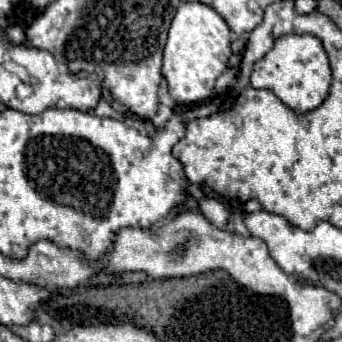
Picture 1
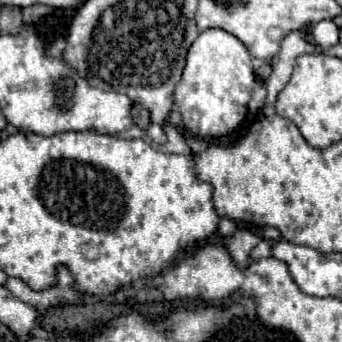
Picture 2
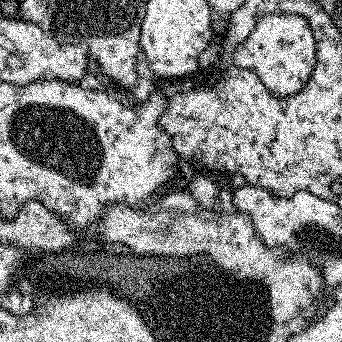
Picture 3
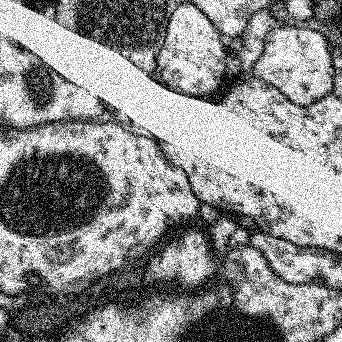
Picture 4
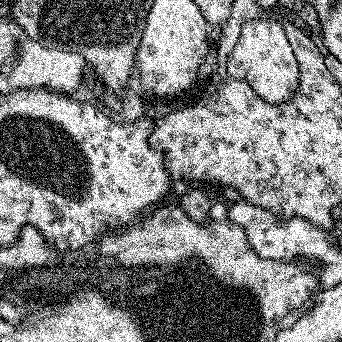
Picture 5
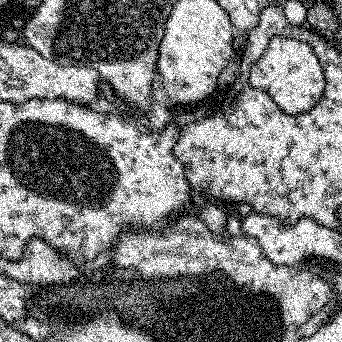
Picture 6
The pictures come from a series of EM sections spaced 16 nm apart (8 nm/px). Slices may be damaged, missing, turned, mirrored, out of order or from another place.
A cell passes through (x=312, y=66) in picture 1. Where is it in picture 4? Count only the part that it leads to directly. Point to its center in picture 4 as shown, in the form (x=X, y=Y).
(x=298, y=66)

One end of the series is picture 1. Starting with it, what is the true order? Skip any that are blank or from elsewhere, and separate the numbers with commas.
1, 3, 6, 5, 2, 4

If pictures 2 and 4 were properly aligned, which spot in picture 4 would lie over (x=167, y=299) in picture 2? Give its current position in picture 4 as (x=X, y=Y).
(x=145, y=285)

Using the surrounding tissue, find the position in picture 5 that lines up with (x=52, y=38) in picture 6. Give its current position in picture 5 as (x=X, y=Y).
(x=38, y=16)

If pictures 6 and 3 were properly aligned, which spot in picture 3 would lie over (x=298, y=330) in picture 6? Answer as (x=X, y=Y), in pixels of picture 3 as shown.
(x=287, y=325)

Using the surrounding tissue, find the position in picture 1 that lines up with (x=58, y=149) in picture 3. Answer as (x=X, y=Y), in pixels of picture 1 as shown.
(x=70, y=182)

